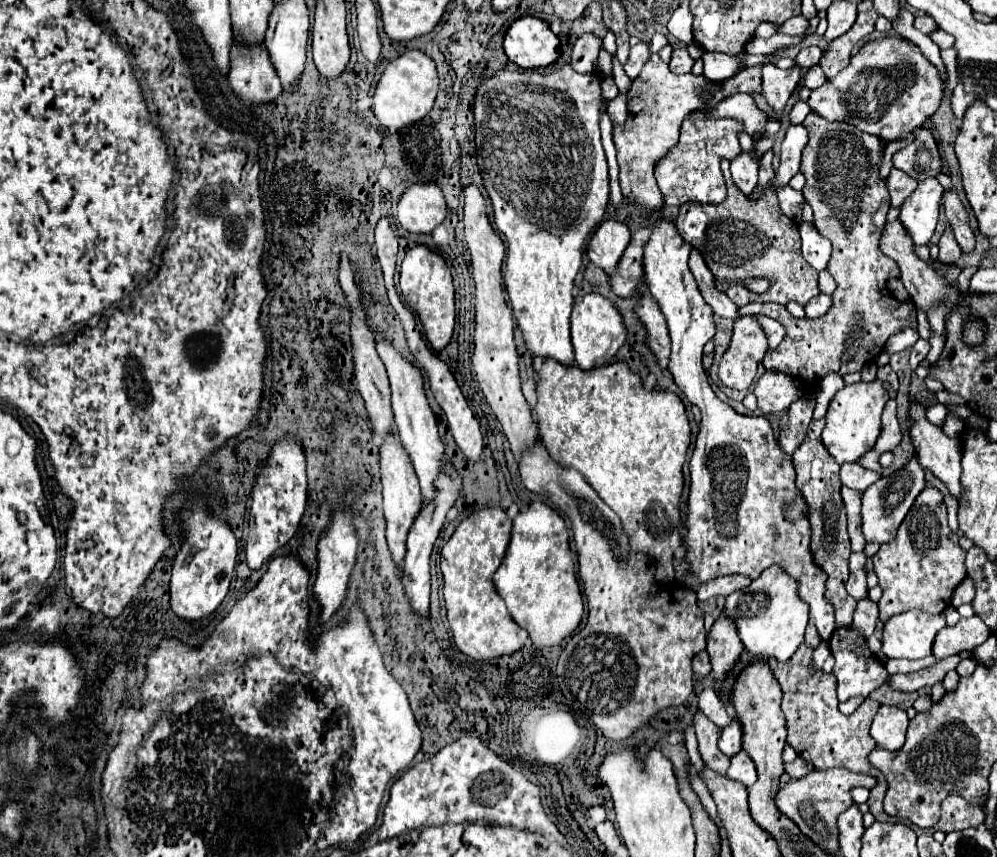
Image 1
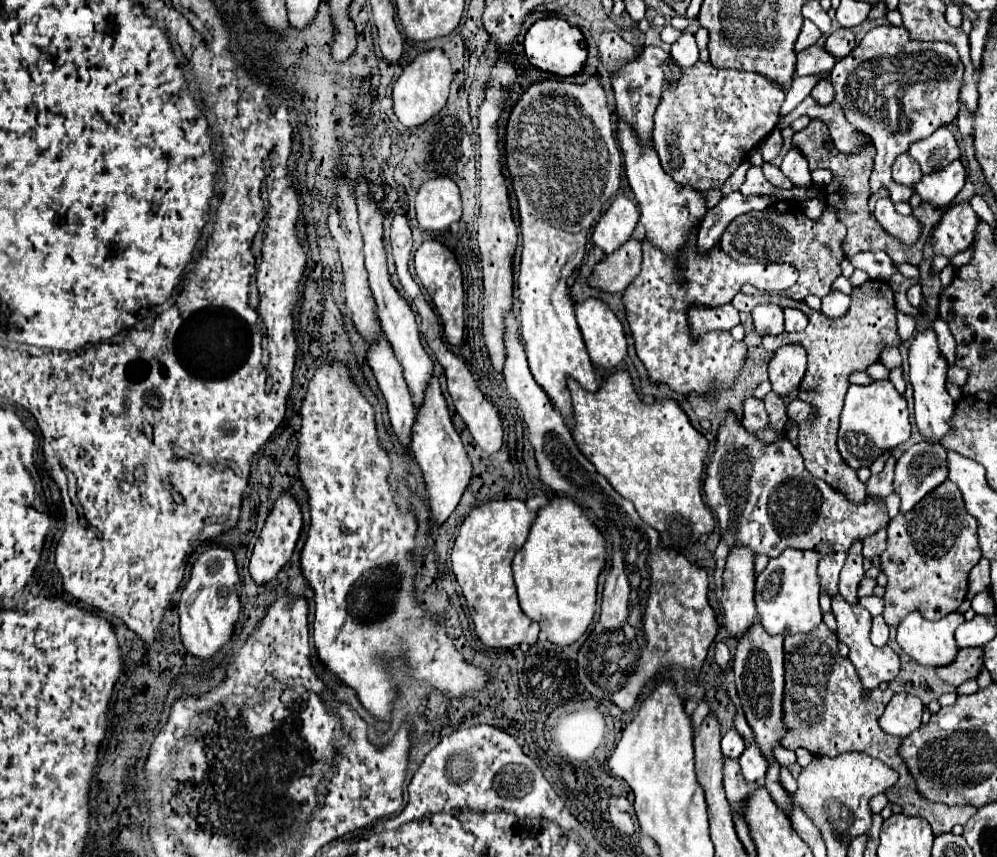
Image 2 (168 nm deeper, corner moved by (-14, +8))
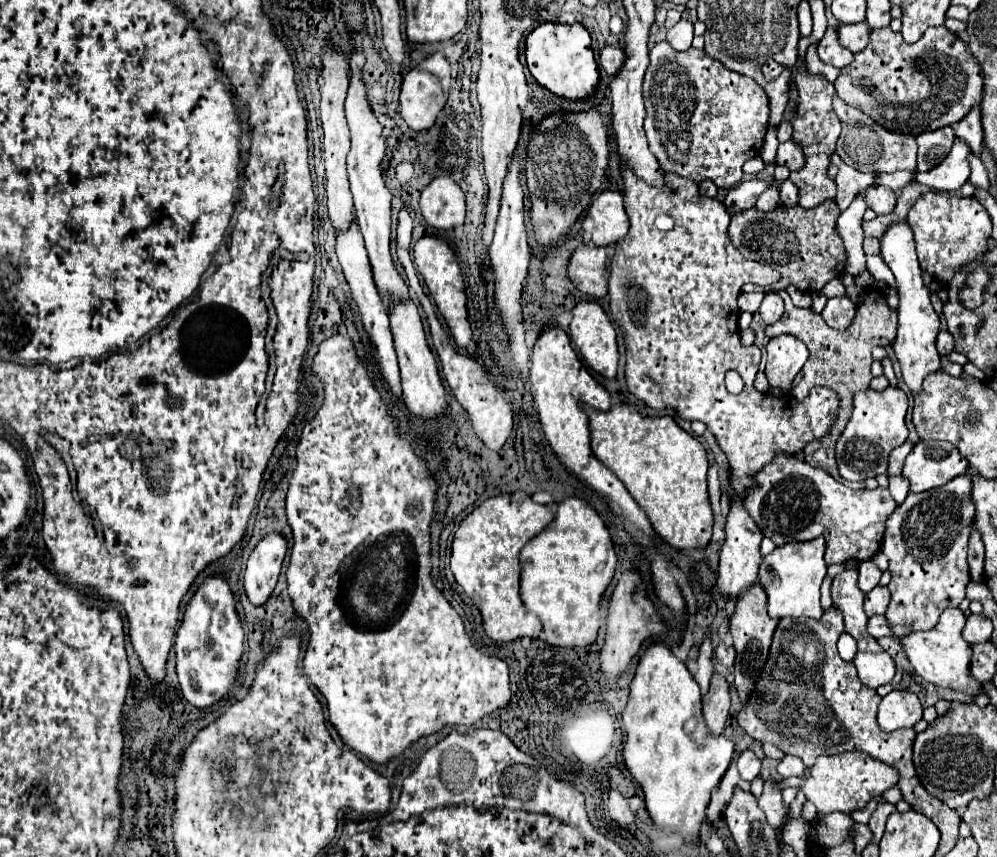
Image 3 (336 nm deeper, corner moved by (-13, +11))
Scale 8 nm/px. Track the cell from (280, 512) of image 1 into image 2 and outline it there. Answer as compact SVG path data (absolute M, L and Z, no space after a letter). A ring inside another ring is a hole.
M284 490L276 498L276 502L274 502L274 506L272 506L272 510L264 522L264 528L260 532L258 544L254 546L252 558L250 558L250 574L256 580L256 584L266 584L272 578L276 578L278 570L290 560L294 546L300 538L300 532L302 532L302 510L298 506L296 496L290 490Z

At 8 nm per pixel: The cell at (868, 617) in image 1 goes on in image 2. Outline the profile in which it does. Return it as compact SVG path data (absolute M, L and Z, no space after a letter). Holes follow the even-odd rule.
M866 596L866 598L860 598L860 606L864 606L872 616L878 616L884 612L884 600L878 598L878 596Z

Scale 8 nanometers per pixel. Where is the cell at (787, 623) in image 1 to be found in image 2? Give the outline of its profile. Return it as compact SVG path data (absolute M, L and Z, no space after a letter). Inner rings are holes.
M784 550L780 558L772 558L762 574L756 576L756 608L762 628L776 636L792 636L800 632L810 632L822 622L822 612L818 606L820 582L816 576L820 554L812 550Z

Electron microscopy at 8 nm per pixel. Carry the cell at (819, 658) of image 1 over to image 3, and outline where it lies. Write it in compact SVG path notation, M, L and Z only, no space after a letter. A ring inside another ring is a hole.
M827 575L825 579L823 579L823 585L821 585L821 607L823 609L829 609L833 603L831 603L831 577Z

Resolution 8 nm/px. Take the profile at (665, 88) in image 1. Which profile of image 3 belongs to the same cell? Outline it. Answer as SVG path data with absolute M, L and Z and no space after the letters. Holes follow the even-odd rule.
M607 45L607 47L601 49L599 61L601 61L601 67L605 69L605 73L609 77L613 77L621 69L621 65L623 65L623 49L617 49L617 47Z

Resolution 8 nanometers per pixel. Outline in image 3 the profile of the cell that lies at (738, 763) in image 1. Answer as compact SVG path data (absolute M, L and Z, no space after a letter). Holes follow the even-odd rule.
M743 751L741 757L739 757L739 761L737 761L737 769L739 769L739 775L745 781L753 781L759 775L761 761L755 757L753 751Z

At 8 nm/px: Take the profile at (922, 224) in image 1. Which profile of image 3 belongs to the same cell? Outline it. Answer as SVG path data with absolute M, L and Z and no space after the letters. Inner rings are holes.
M955 139L953 149L945 157L945 161L927 173L917 173L913 181L919 181L937 191L955 191L969 179L971 167L967 155L969 147L961 139Z

